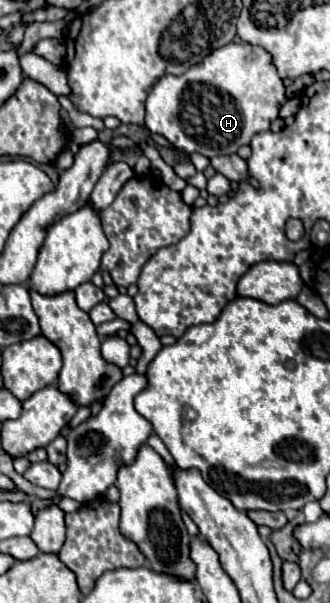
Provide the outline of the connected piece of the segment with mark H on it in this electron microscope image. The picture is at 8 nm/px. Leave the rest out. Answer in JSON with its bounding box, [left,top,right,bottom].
[146,42,288,158]

